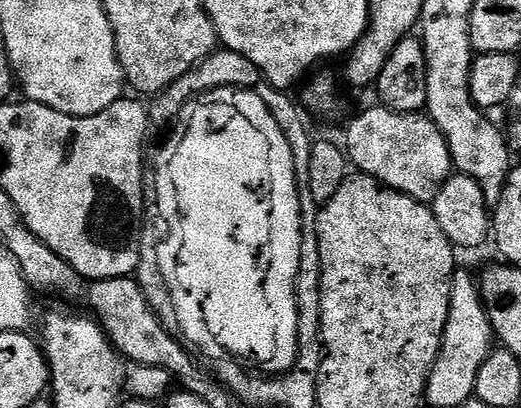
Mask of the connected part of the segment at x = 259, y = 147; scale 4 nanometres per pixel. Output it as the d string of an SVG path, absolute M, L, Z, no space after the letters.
M222 87L216 91L207 91L204 95L199 96L198 99L192 99L190 103L186 103L181 109L174 127L175 132L168 137L167 144L164 145L163 152L160 153L159 160L155 163L155 199L159 202L159 211L163 214L164 221L167 222L167 239L165 235L165 238L159 244L159 264L161 265L161 273L163 274L164 281L171 293L174 322L179 322L179 327L183 330L184 335L182 335L182 338L188 344L191 342L196 343L199 347L224 347L225 350L232 351L235 355L240 355L240 357L235 356L240 360L248 359L249 362L256 363L259 367L264 367L267 370L264 372L270 373L272 376L281 375L283 372L289 371L294 365L295 358L297 357L297 349L299 348L299 338L297 337L299 310L297 309L297 301L295 300L295 282L297 281L297 269L301 261L301 237L303 236L303 214L301 213L301 205L299 204L299 181L295 178L293 153L289 149L289 141L285 141L285 133L281 133L277 121L273 121L273 113L269 113L265 101L261 101L261 97L257 97L257 93L244 91L242 87Z

